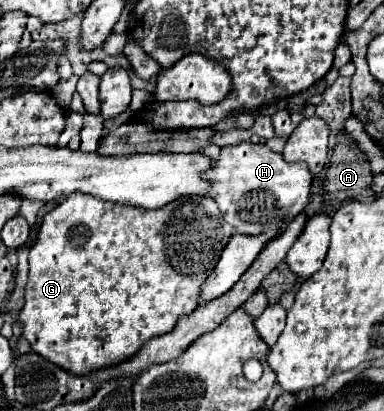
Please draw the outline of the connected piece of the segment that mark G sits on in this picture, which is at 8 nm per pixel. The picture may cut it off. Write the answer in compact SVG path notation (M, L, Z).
M72 194L44 216L40 234L38 234L38 242L30 250L30 256L28 256L30 276L28 276L28 284L24 290L24 306L18 312L18 320L22 324L22 338L26 338L30 342L32 352L54 362L56 366L64 368L70 374L90 376L94 372L122 364L128 358L132 358L142 348L144 342L148 342L154 336L162 336L162 334L170 332L180 316L186 316L196 310L200 286L206 280L206 276L214 270L214 266L220 258L220 252L224 250L226 242L232 236L234 236L234 228L222 220L220 210L210 196L182 196L158 210L140 210L140 208L126 206L126 204L98 200L90 194Z

